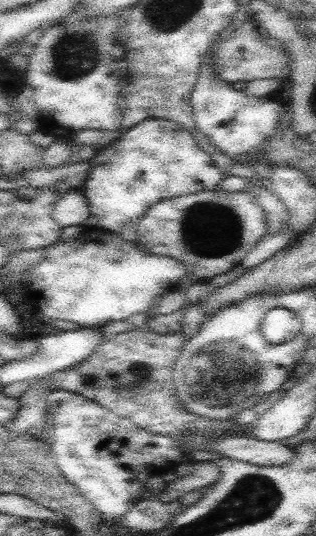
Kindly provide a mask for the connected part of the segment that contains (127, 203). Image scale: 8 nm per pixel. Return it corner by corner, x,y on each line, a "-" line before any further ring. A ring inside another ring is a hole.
149,116
133,124
132,128
128,128
116,140
96,151
88,161
88,177
82,184
81,193
86,197
90,214
95,216
94,226
105,232
119,234
123,224
135,226
153,204
175,196
214,190
226,177
212,162
210,154
198,147
189,130
175,120

